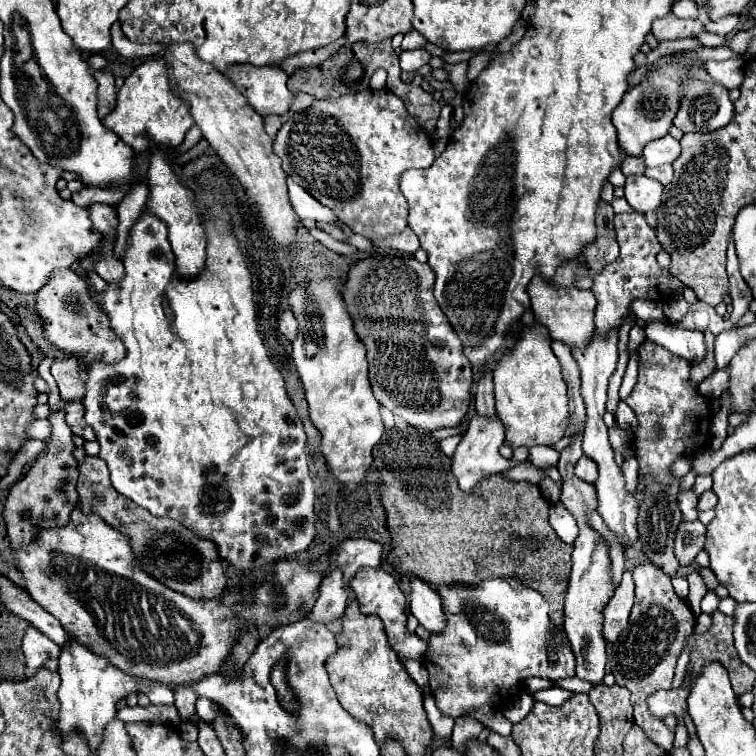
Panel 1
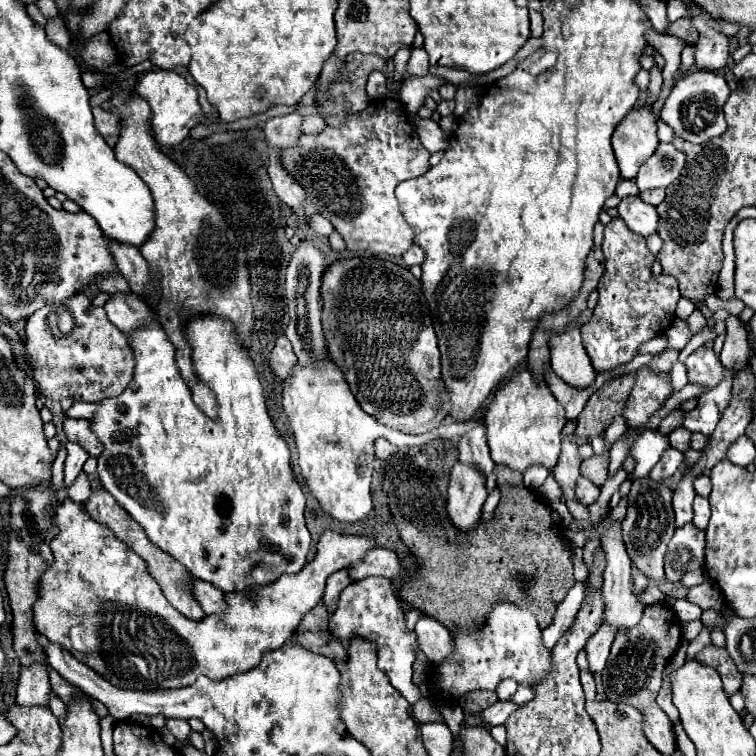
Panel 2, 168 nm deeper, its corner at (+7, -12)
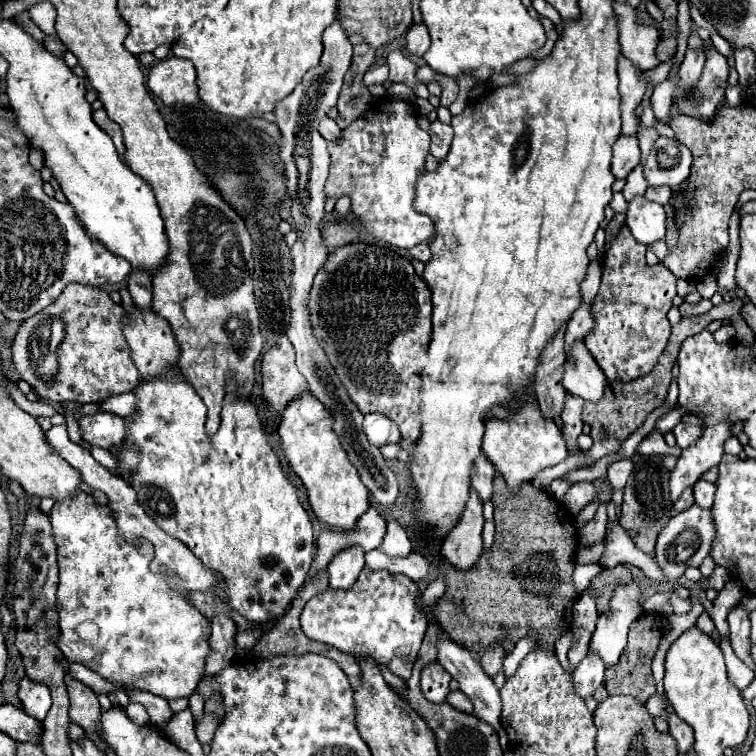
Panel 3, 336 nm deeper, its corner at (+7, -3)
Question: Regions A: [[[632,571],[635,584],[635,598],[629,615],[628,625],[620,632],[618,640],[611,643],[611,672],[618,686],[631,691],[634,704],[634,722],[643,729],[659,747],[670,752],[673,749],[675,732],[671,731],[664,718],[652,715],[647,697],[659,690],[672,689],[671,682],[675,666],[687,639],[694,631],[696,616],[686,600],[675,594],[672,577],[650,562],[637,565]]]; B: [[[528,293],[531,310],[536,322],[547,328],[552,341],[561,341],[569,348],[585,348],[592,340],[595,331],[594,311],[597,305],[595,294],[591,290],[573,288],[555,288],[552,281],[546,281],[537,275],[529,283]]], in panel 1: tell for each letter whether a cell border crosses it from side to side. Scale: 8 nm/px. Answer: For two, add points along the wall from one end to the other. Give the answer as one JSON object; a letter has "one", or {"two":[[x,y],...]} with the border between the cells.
{"A":"one","B":"one"}

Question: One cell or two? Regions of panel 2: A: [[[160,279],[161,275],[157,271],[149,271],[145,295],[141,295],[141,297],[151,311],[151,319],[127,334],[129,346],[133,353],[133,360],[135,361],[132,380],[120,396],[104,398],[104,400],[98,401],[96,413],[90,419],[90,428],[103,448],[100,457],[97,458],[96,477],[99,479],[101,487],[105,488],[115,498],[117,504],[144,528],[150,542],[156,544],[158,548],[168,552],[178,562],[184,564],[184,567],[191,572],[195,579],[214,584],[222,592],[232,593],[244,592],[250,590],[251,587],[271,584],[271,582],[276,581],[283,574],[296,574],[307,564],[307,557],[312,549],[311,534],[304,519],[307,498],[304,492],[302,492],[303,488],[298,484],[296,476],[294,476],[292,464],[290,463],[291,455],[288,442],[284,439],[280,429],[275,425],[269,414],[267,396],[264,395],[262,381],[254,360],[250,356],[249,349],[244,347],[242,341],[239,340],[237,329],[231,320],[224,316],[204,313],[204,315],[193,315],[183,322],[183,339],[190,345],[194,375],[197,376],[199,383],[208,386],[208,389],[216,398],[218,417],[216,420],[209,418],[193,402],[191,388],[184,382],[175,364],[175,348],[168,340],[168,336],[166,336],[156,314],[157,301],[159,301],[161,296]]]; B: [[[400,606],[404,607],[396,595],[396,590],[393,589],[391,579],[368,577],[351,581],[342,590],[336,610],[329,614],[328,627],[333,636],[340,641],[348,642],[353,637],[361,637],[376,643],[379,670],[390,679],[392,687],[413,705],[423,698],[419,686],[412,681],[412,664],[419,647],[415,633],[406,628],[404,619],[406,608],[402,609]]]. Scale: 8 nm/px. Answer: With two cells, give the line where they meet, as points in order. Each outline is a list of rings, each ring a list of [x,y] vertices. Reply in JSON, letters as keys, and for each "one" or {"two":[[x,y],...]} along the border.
{"A":"one","B":"one"}

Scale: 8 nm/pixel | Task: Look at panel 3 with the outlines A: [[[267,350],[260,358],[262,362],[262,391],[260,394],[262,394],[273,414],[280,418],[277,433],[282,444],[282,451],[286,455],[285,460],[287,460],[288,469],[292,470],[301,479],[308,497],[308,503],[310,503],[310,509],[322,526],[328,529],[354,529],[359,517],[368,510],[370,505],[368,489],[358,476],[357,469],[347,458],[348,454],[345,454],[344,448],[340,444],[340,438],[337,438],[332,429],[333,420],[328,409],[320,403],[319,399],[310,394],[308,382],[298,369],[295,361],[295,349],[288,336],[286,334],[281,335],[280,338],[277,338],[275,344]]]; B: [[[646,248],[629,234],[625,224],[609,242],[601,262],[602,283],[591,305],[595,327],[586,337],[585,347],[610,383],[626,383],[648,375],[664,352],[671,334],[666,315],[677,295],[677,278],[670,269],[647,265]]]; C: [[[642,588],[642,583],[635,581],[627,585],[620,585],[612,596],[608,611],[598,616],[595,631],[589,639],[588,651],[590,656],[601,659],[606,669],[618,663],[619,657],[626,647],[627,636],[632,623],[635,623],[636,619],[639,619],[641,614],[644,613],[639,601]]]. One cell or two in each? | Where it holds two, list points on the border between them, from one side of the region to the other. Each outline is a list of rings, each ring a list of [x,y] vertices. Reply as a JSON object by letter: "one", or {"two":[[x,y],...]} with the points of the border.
{"A":{"two":[[308,392],[306,391],[299,397],[294,398],[283,409],[280,418]]},"B":"one","C":"one"}

